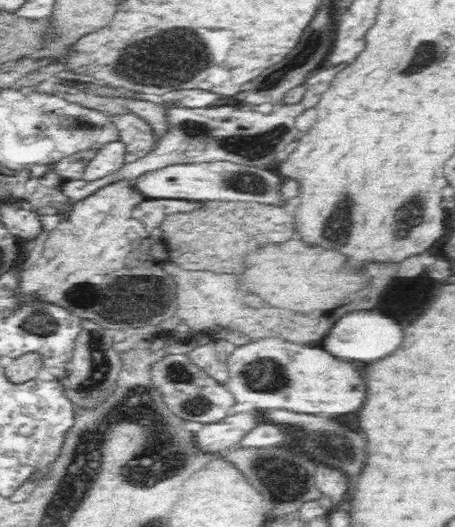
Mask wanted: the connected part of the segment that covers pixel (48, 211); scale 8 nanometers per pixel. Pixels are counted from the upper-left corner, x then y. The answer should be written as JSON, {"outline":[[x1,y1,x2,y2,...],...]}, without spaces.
{"outline":[[50,167,48,171,36,181,36,187,34,187,28,195,30,199,24,199,26,203,23,204,31,210,36,211,36,213,40,211,40,213,44,215,54,215,56,211,48,206,49,202,58,201,68,204,70,201,58,190,61,183,61,179,54,174,52,167]]}

